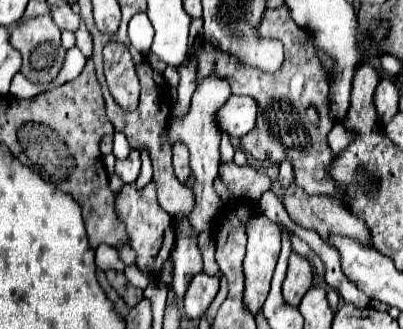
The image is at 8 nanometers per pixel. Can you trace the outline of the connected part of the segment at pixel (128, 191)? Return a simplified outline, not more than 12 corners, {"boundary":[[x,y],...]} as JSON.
{"boundary":[[125,185],[115,209],[137,267],[161,273],[175,243],[155,185]]}

